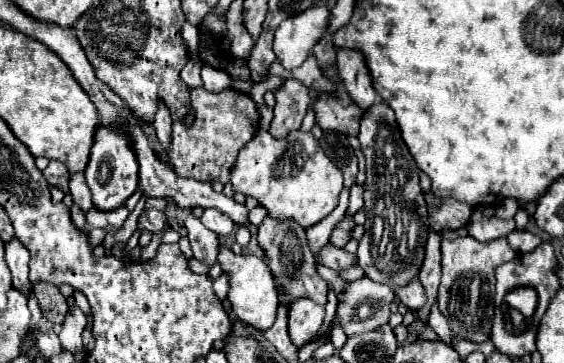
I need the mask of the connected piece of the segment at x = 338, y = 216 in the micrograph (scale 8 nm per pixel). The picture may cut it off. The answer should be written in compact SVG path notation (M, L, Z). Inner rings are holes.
M343 188L339 195L339 203L335 208L335 211L331 215L327 215L323 221L307 227L307 239L309 239L309 247L313 251L313 255L317 257L317 253L329 243L329 235L331 235L331 229L335 227L335 223L339 223L343 219L343 215L349 207L349 195L350 189Z

